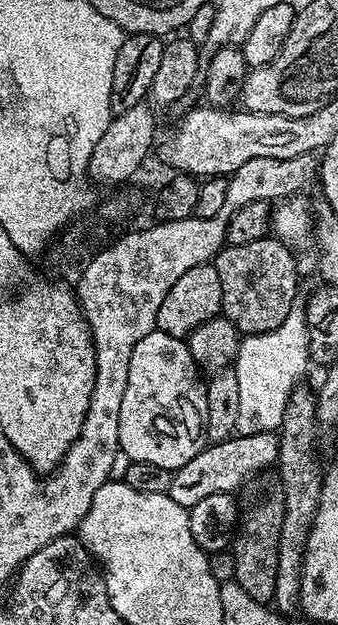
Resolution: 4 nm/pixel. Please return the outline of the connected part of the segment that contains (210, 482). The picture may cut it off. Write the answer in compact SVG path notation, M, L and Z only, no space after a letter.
M276 432L236 434L220 443L204 446L203 450L197 453L197 457L193 457L193 461L185 461L185 465L172 471L166 495L177 501L177 505L190 508L213 494L235 493L246 479L254 480L263 473L258 471L263 471L266 467L274 468L278 461L279 436Z

